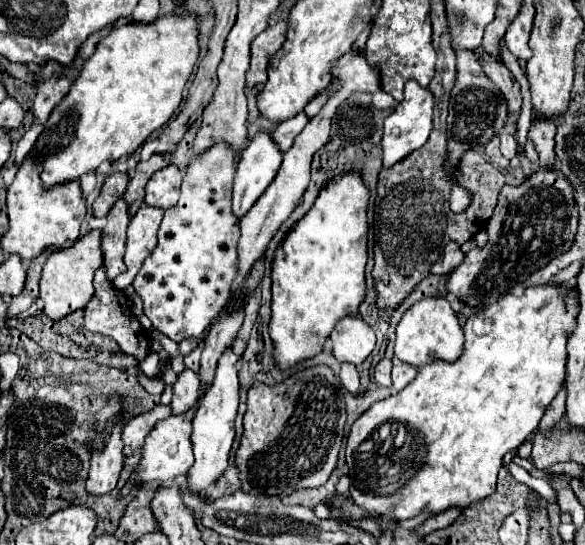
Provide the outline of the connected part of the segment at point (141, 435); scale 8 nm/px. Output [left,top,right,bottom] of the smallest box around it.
[121,405,171,457]

